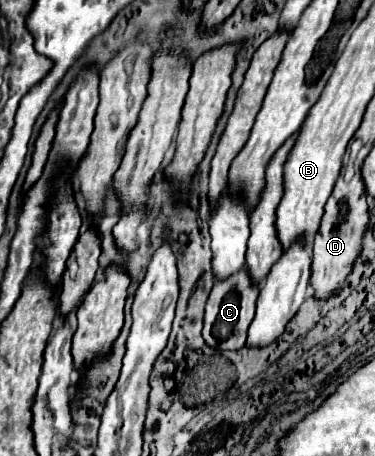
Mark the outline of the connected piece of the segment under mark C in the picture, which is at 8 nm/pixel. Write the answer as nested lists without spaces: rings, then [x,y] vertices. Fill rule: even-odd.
[[[246,266],[244,270],[238,270],[238,274],[232,274],[230,278],[224,278],[222,282],[216,282],[210,298],[206,302],[206,316],[204,316],[204,328],[202,336],[208,346],[216,350],[238,350],[246,344],[246,332],[254,318],[256,298],[260,288],[246,278]]]

